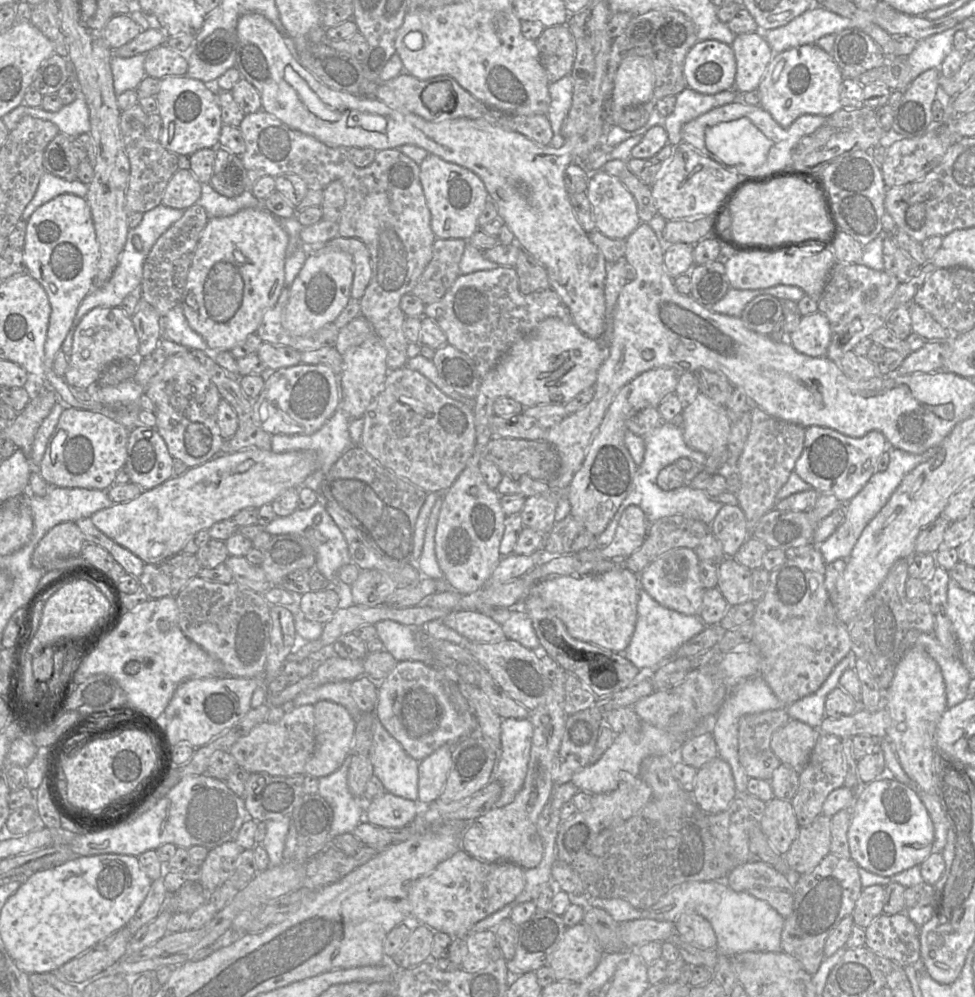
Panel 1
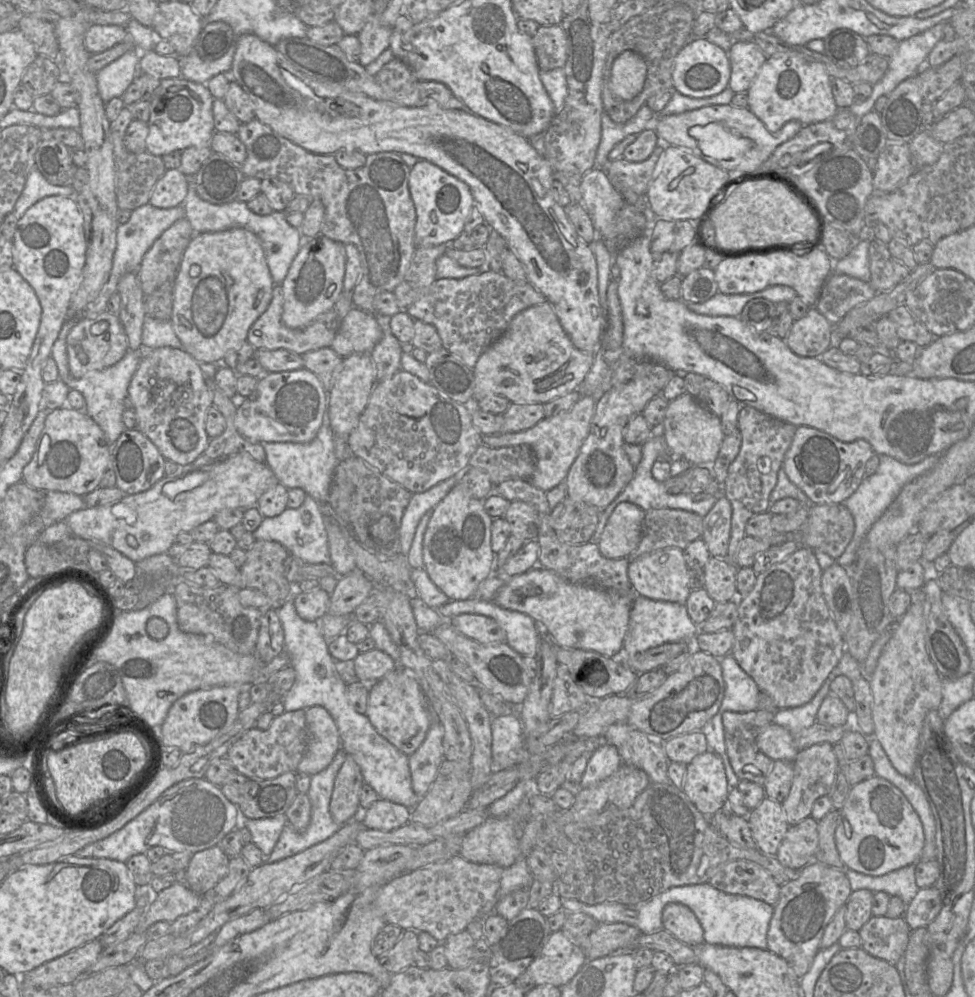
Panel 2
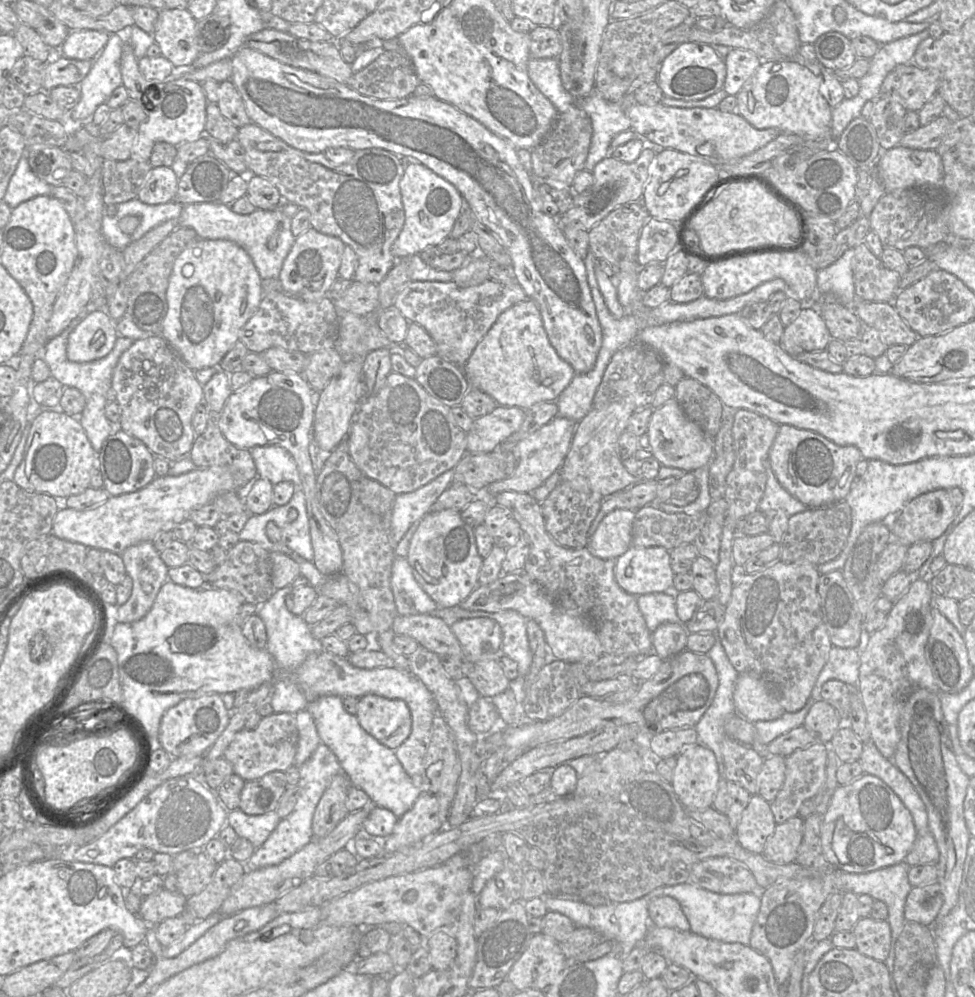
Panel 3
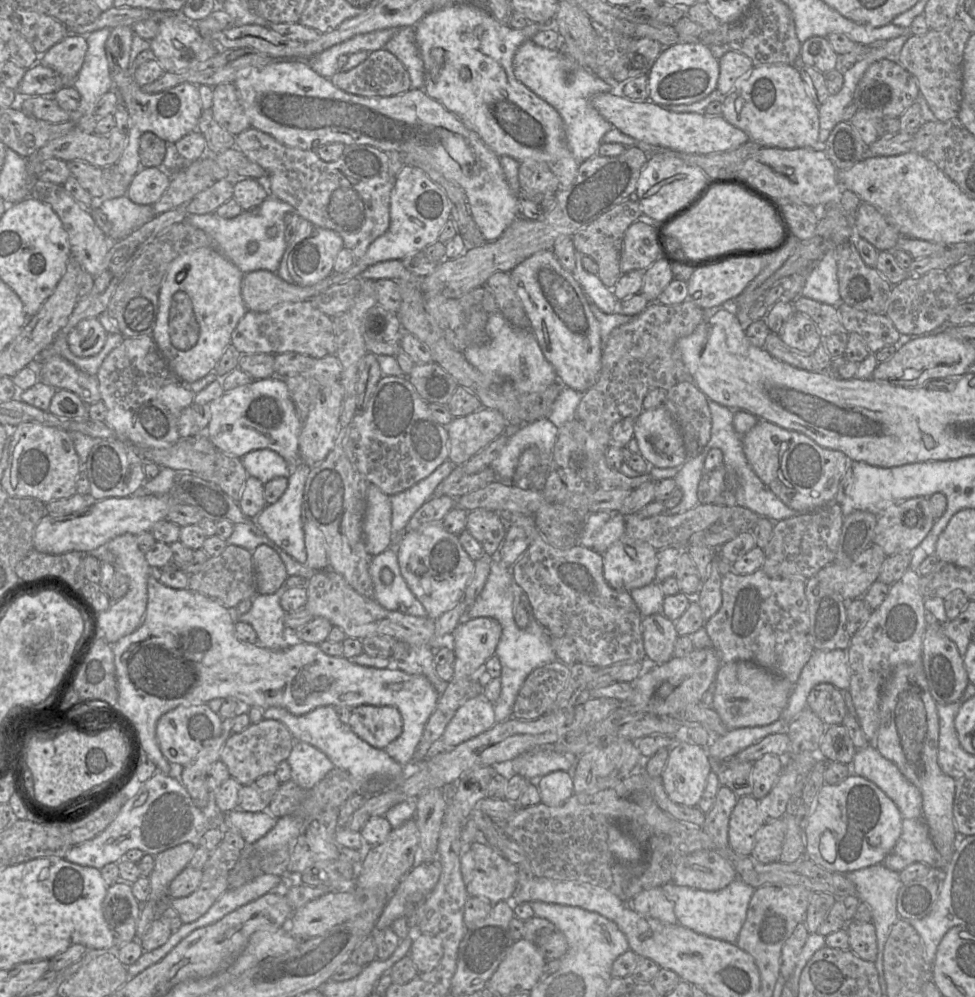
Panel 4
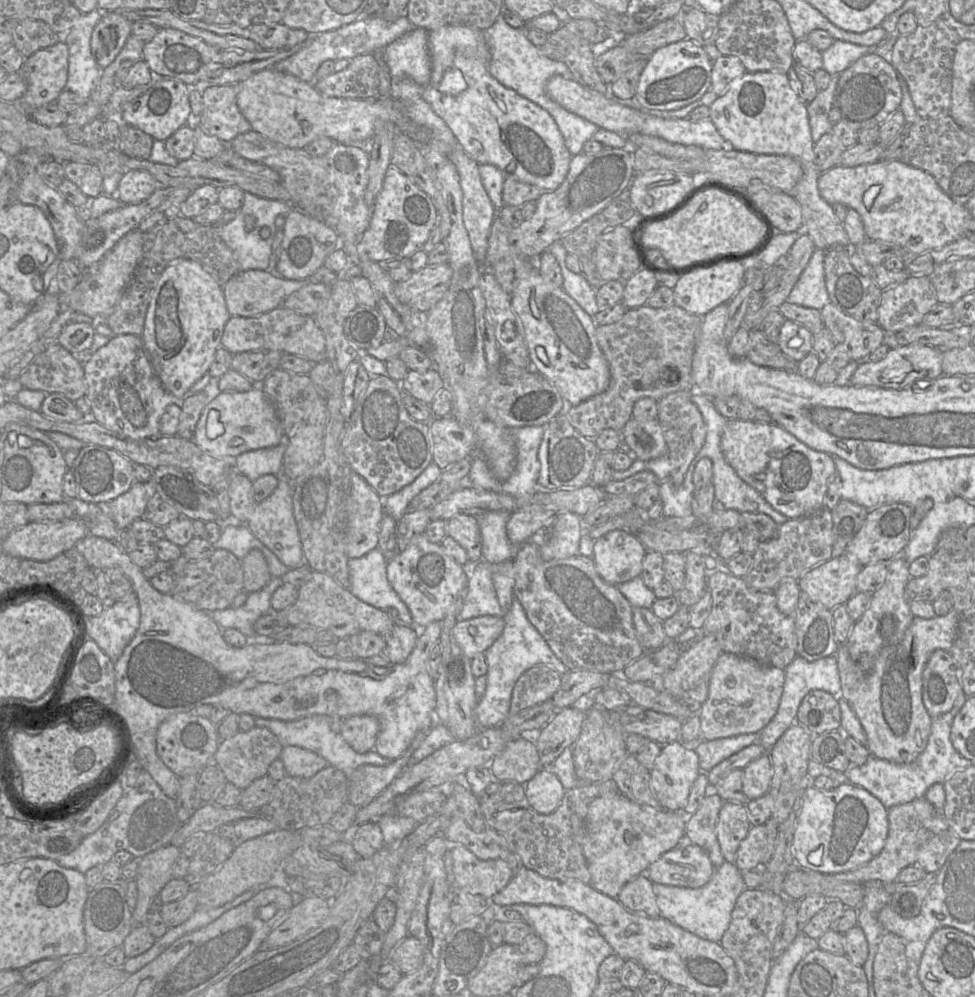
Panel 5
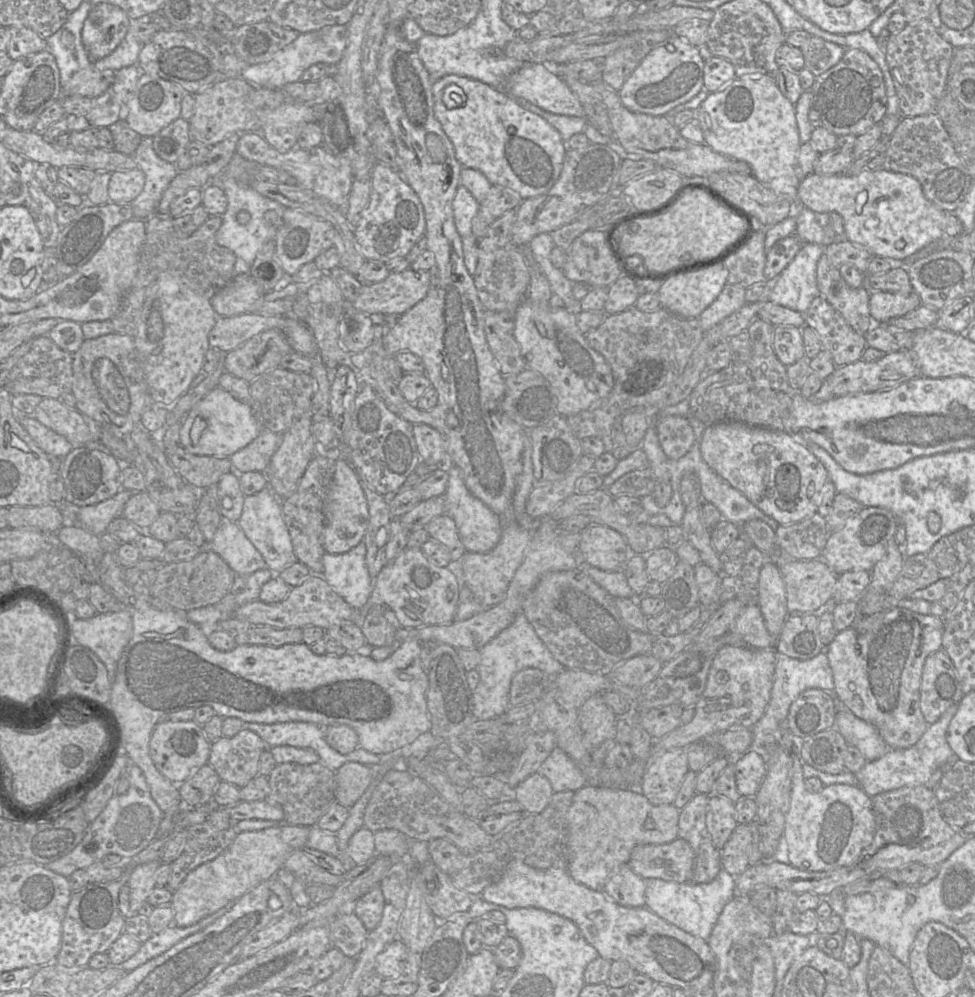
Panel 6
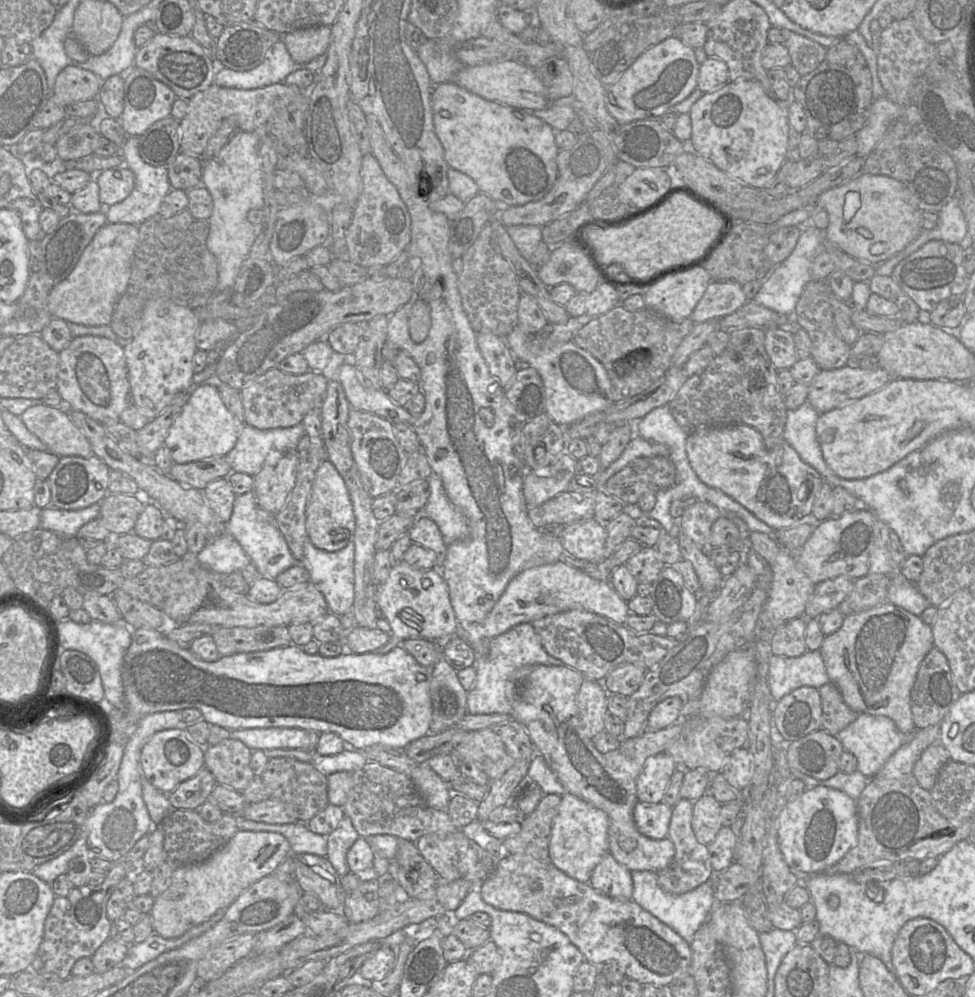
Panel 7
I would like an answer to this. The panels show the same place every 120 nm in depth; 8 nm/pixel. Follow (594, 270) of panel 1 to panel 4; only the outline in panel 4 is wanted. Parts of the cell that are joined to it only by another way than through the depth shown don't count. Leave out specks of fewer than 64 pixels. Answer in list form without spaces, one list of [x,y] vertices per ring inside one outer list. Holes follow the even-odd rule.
[[[274,60],[265,66],[251,68],[249,71],[238,77],[233,84],[236,88],[238,99],[243,111],[249,119],[250,126],[270,135],[276,141],[287,147],[316,151],[319,147],[330,143],[342,143],[345,146],[371,145],[384,152],[397,151],[400,153],[419,154],[420,156],[426,158],[427,163],[429,163],[435,170],[439,171],[447,179],[456,182],[463,188],[466,193],[469,210],[486,242],[498,239],[506,228],[515,219],[520,217],[518,199],[517,196],[513,194],[506,180],[504,171],[500,164],[500,156],[496,155],[488,146],[486,146],[476,132],[468,129],[458,117],[448,111],[440,102],[429,97],[423,89],[411,88],[403,93],[387,97],[366,97],[355,95],[339,89],[333,85],[330,79],[317,74],[312,68],[310,68],[306,60]],[[552,250],[539,251],[531,255],[511,270],[510,277],[542,353],[556,371],[558,383],[584,394],[598,379],[603,349],[599,324],[588,305],[583,289],[572,272],[561,266]]]

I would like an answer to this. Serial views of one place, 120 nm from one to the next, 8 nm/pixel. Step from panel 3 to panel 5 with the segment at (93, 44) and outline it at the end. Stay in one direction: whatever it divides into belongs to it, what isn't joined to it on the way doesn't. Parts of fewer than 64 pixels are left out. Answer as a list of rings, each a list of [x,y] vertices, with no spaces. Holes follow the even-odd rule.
[[[59,42],[53,46],[47,47],[45,49],[35,52],[33,55],[25,59],[20,71],[24,78],[27,89],[24,95],[18,100],[12,101],[13,103],[18,103],[21,110],[32,117],[32,112],[50,102],[56,101],[60,93],[66,89],[66,83],[68,79],[68,60],[69,60],[69,49],[66,43]]]

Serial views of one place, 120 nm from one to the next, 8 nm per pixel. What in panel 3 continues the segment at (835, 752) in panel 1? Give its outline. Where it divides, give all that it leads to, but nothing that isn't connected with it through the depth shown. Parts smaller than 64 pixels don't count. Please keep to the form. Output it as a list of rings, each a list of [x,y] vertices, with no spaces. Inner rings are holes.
[[[815,741],[809,746],[798,749],[786,757],[784,785],[776,798],[770,803],[776,824],[784,823],[788,819],[798,816],[803,802],[816,796],[826,781],[826,766],[829,745]]]

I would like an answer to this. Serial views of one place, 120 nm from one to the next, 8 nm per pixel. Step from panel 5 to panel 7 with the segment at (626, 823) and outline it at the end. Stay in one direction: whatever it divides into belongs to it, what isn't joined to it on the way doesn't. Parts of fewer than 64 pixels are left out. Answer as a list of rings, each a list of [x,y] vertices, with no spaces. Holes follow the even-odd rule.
[[[565,793],[552,822],[549,860],[558,869],[582,883],[589,883],[593,869],[609,853],[608,815],[584,800]],[[637,802],[633,811],[633,819],[638,831],[655,840],[668,837],[672,807],[661,803]]]

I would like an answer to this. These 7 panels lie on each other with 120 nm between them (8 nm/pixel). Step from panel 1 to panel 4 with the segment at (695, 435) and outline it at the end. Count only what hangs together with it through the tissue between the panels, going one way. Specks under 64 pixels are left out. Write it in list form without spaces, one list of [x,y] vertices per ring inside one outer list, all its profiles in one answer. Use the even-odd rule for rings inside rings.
[[[665,406],[644,410],[636,418],[634,438],[651,466],[681,467],[688,459],[681,433]]]

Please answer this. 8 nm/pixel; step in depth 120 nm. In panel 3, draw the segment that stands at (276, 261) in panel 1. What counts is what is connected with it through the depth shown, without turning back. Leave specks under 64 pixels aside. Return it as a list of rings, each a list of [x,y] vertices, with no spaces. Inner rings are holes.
[[[198,237],[190,243],[176,258],[166,291],[167,312],[162,323],[161,336],[171,345],[171,347],[180,355],[184,362],[194,371],[218,366],[226,353],[239,341],[239,331],[256,312],[259,304],[264,296],[262,290],[262,278],[260,277],[257,268],[255,267],[248,253],[236,243],[229,240],[206,240]],[[189,264],[193,267],[192,276],[188,277],[183,274],[183,266]]]

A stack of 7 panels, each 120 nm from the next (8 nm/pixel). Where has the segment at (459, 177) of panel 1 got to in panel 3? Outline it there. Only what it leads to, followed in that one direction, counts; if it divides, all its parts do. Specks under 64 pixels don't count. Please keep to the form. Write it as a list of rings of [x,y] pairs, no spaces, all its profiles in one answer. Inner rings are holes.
[[[421,163],[405,166],[400,192],[405,222],[392,246],[392,253],[397,259],[418,255],[448,238],[455,221],[467,207],[454,185]]]

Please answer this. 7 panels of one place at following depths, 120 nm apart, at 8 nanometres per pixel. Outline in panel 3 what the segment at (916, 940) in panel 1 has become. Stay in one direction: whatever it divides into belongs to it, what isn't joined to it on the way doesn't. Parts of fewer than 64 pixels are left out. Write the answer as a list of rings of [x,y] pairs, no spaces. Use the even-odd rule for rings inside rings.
[[[862,917],[852,932],[856,940],[856,949],[863,955],[884,962],[891,951],[892,935],[887,920],[875,920]]]

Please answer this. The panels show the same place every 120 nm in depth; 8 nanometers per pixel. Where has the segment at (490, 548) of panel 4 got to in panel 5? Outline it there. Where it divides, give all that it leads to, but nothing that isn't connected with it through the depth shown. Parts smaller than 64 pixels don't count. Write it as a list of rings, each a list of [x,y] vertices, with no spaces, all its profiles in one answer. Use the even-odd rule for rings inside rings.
[[[459,514],[446,520],[446,533],[463,547],[470,565],[482,560],[482,542],[478,519],[473,515]]]

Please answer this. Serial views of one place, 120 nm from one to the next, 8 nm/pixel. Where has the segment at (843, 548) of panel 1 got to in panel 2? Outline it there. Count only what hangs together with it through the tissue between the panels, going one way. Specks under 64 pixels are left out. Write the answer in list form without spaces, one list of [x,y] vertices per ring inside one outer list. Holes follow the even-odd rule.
[[[932,454],[918,463],[906,464],[888,455],[879,455],[879,466],[876,472],[865,477],[856,491],[843,502],[853,515],[855,521],[855,531],[852,540],[846,547],[844,553],[837,559],[832,558],[824,552],[816,551],[815,555],[821,569],[824,571],[834,563],[850,568],[856,560],[857,552],[872,525],[882,516],[890,504],[895,500],[902,488],[918,476],[933,468],[938,462],[939,457],[939,454]]]

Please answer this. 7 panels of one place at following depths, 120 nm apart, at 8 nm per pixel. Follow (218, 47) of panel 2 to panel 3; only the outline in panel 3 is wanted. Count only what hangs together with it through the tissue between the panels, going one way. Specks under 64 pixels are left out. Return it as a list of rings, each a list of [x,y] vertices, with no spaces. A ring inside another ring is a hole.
[[[211,14],[197,21],[197,42],[201,53],[211,53],[224,46],[230,38],[230,21],[227,17]]]

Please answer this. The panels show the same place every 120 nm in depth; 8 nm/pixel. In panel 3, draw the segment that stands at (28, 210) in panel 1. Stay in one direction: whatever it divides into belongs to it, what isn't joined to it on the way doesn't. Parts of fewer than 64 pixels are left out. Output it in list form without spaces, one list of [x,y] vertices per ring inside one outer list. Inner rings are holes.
[[[26,150],[9,181],[4,201],[13,209],[36,196],[50,195],[51,187],[52,185],[41,180],[32,172],[27,161]]]

